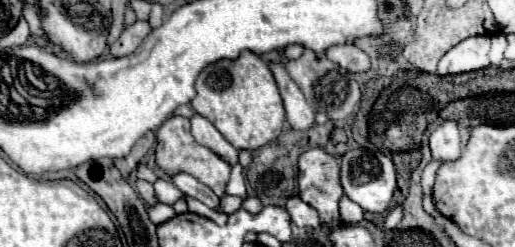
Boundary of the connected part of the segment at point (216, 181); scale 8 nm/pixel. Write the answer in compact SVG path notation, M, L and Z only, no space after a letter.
M169 117L157 131L157 149L155 149L155 157L157 157L157 165L167 173L179 173L185 171L189 175L193 175L195 179L199 179L201 183L205 183L207 187L213 189L213 193L217 197L225 195L225 185L229 181L229 171L231 167L217 155L213 153L209 147L199 145L193 135L191 135L191 127L189 127L189 119L187 117Z

